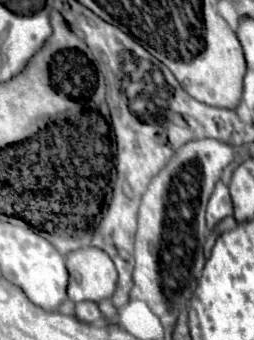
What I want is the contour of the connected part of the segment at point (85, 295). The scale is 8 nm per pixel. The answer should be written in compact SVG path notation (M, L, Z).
M80 248L66 254L70 274L68 298L72 302L100 302L114 294L118 272L110 256L100 248Z

